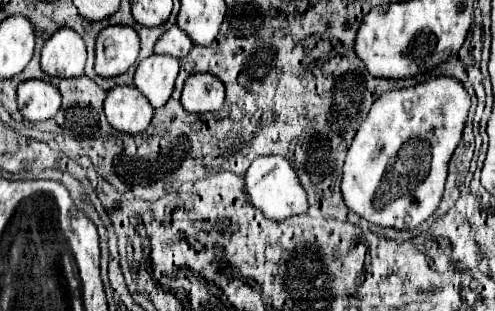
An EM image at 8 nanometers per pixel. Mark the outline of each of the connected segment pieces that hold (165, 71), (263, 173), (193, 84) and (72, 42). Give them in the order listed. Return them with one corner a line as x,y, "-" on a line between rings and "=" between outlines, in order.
150,55
140,61
134,73
134,85
150,101
154,109
164,107
174,91
174,83
180,71
180,61
170,55
=
280,155
258,157
246,171
244,181
246,181
246,191
250,195
252,205
258,207
268,219
284,221
288,217
308,213
308,195
300,183
296,171
284,157
280,157
=
198,73
186,79
182,89
182,107
190,113
218,111
224,103
224,85
210,73
=
68,27
56,31
42,47
42,71
50,77
80,77
86,63
86,45

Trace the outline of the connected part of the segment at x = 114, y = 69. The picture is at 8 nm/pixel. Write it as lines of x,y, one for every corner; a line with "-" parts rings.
110,25
96,39
94,69
102,77
118,77
134,65
140,53
140,39
132,27

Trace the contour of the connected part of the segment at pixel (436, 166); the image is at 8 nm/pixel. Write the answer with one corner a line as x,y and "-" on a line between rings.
434,77
414,87
404,87
384,93
370,109
368,117
356,131
356,137
348,149
342,195
346,205
364,217
366,221
394,229
416,229
438,207
448,175
448,161
462,139
470,109
470,95
464,85
452,77

